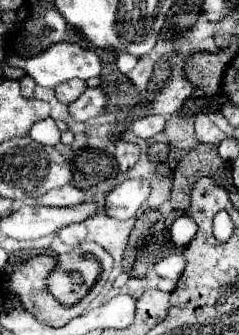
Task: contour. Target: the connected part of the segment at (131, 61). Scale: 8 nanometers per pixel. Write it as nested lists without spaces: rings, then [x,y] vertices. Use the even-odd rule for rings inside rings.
[[[121,52],[117,55],[116,64],[122,73],[130,73],[138,65],[138,57],[129,53]]]

